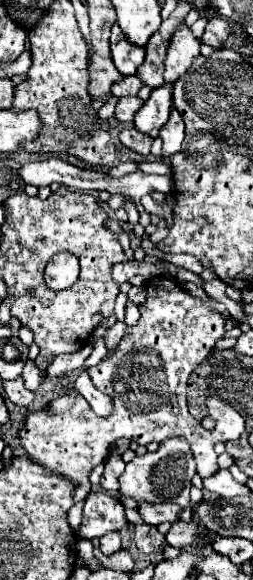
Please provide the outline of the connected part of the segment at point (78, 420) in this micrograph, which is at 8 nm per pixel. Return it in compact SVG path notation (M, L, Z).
M165 276L150 280L146 290L148 298L138 306L138 324L126 330L118 348L108 352L98 366L88 368L94 386L114 400L114 412L106 418L96 416L90 410L90 404L70 390L68 394L54 398L50 410L32 412L18 432L22 448L34 462L54 474L78 482L74 502L88 496L90 470L106 460L110 446L120 438L146 446L170 436L186 436L188 444L202 440L200 432L208 436L208 430L204 430L188 412L186 386L194 366L198 366L224 336L226 320L210 302L188 296L178 282L168 289Z

